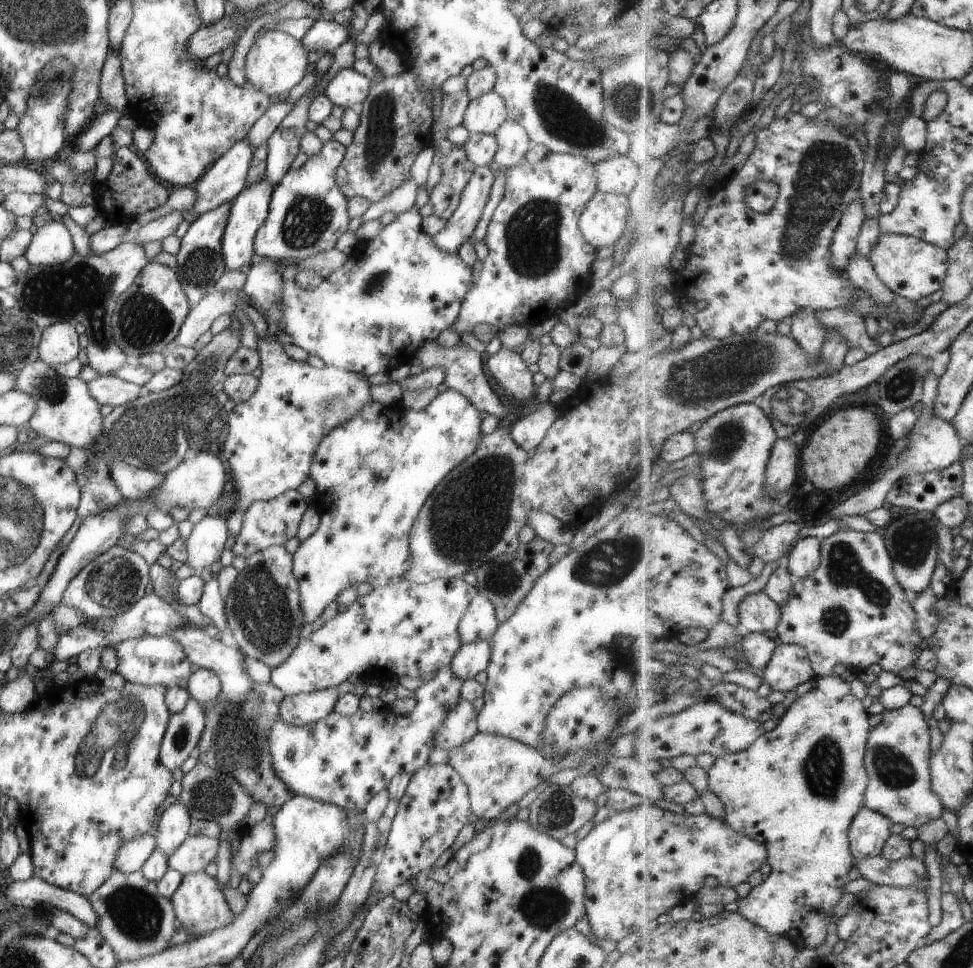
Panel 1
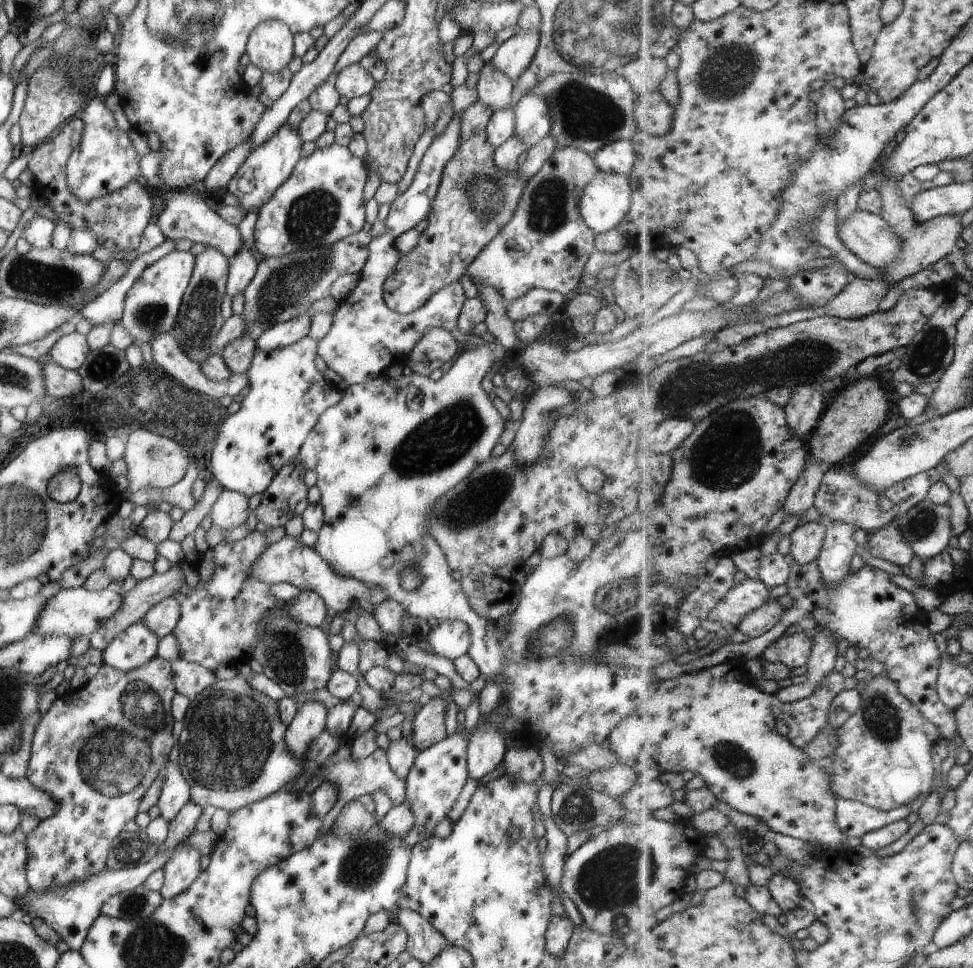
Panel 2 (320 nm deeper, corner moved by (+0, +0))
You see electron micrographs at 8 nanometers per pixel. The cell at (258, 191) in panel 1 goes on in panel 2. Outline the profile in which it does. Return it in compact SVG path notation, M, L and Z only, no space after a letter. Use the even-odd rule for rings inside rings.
M283 123L267 140L256 146L245 157L243 164L234 172L226 186L226 189L238 198L240 209L247 212L251 207L259 208L271 198L273 191L287 180L291 169L299 160L302 143L298 130Z

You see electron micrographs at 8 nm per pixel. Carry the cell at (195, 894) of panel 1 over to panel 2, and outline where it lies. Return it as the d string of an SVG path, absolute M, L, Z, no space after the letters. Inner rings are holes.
M189 845L175 849L162 866L163 884L158 890L163 899L173 898L185 890L202 871L199 868L200 852Z

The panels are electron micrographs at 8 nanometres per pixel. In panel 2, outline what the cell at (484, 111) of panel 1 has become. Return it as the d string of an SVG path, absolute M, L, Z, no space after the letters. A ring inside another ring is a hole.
M485 61L476 82L477 101L494 111L510 106L512 80Z

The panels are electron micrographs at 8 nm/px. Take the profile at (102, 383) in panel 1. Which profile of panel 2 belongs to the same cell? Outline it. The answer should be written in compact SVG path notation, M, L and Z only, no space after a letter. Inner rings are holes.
M51 360L41 364L41 374L44 391L53 399L60 399L62 396L73 396L84 390L81 377L77 374L77 371L64 369Z

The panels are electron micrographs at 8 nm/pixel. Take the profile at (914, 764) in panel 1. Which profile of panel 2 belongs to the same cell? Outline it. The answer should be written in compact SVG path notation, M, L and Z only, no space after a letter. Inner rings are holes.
M885 671L865 683L864 689L859 691L862 698L859 710L838 728L838 748L833 758L832 790L837 798L859 801L880 811L892 811L911 804L927 792L931 794L935 764L931 754L933 742L927 736L940 730L899 690L898 682L886 675Z

